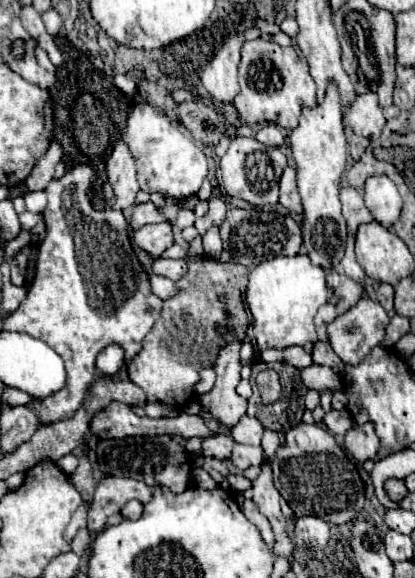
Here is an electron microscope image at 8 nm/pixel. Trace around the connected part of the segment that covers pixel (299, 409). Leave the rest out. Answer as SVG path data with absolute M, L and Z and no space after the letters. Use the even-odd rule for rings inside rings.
M269 363L267 367L271 367L279 373L281 385L283 385L283 395L277 403L263 405L257 385L255 385L255 375L261 371L261 365L253 365L253 375L251 375L253 395L247 401L247 415L259 419L265 429L285 435L289 429L293 429L301 423L301 415L305 411L307 387L303 385L303 381L299 377L297 367L291 367L287 363Z

